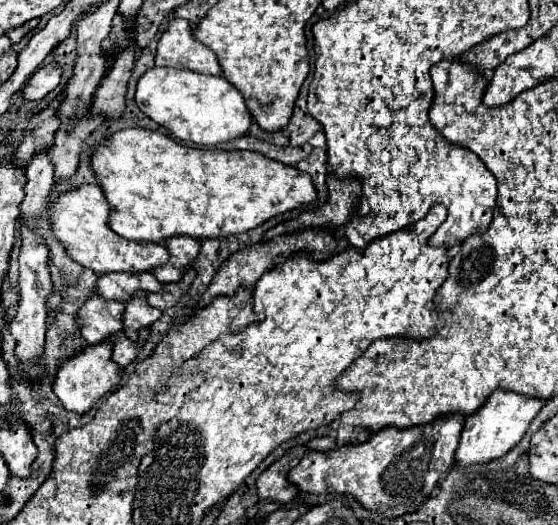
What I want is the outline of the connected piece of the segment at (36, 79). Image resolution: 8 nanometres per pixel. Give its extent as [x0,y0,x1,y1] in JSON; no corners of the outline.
[23,62,61,100]

